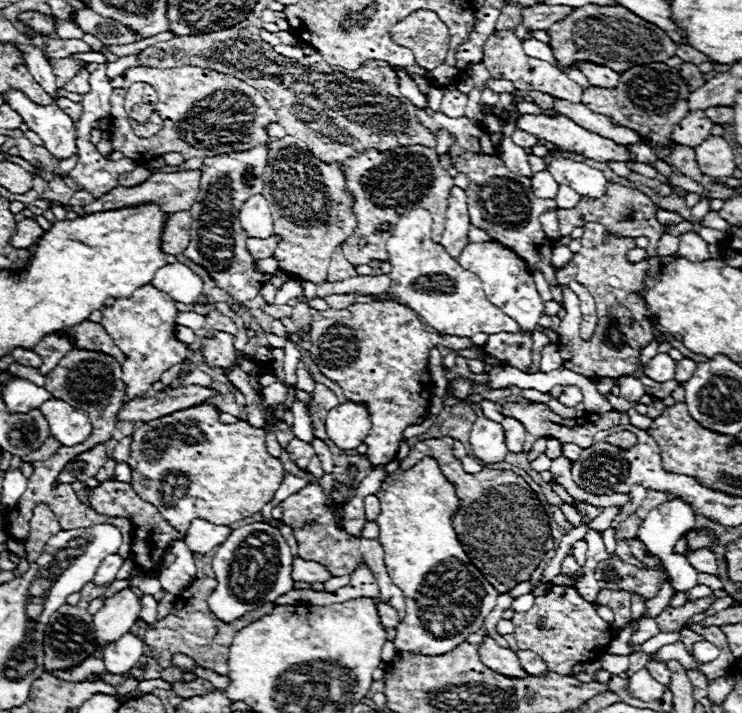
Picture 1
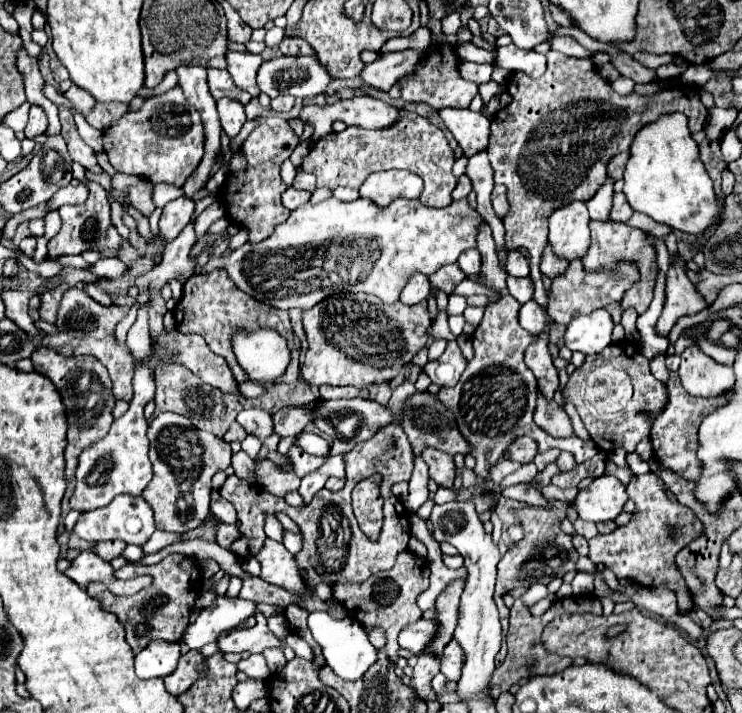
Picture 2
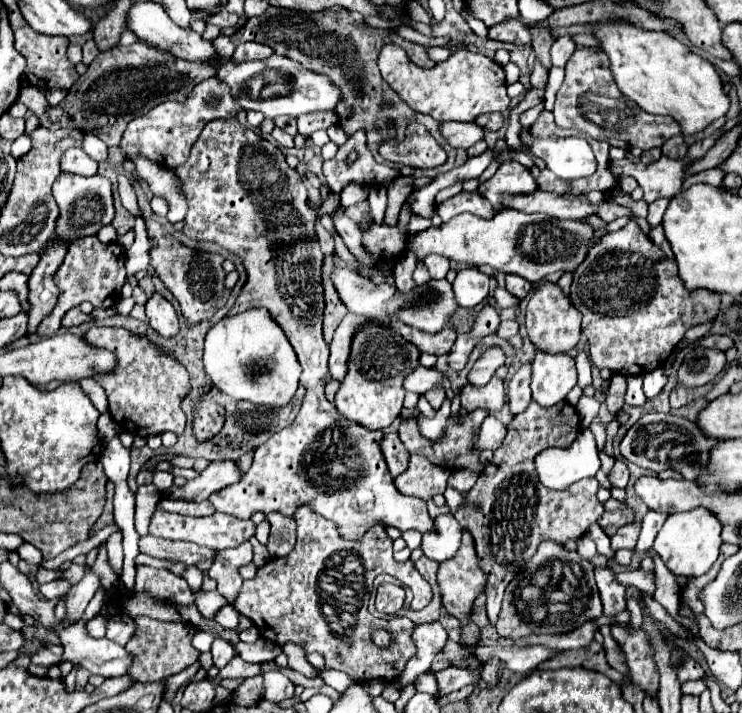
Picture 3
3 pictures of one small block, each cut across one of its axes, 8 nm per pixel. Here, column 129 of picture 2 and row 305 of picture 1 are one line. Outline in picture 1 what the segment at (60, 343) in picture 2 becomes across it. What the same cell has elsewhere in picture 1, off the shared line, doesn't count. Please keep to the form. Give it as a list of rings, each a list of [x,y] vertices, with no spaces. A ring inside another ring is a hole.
[[[372,300],[364,304],[352,304],[344,310],[314,310],[312,314],[312,330],[310,330],[310,358],[318,366],[318,370],[332,382],[336,382],[342,392],[356,402],[366,402],[370,416],[372,416],[372,432],[366,436],[368,444],[368,460],[370,464],[384,466],[396,458],[398,442],[402,440],[402,430],[410,424],[414,424],[416,418],[424,414],[428,408],[430,392],[434,388],[434,382],[428,372],[428,350],[438,344],[446,344],[446,336],[438,336],[432,332],[426,332],[424,324],[420,322],[420,316],[412,312],[410,308],[404,308],[398,302],[392,300]]]

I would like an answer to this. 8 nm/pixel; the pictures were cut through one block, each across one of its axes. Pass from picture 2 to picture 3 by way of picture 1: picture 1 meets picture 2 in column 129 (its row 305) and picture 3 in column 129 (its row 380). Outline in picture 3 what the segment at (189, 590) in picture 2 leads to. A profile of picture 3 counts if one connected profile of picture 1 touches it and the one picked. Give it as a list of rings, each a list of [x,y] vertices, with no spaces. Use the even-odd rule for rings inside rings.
[[[136,618],[138,624],[138,632],[136,636],[128,642],[128,652],[134,656],[134,664],[132,664],[132,680],[136,682],[158,682],[164,680],[172,674],[182,672],[184,668],[188,668],[190,664],[194,664],[200,656],[200,652],[196,652],[192,648],[192,636],[194,636],[194,626],[186,626],[186,624],[170,624],[170,622],[158,622],[152,618]]]

